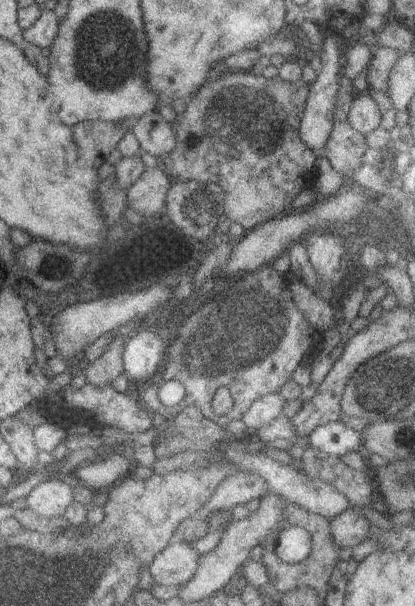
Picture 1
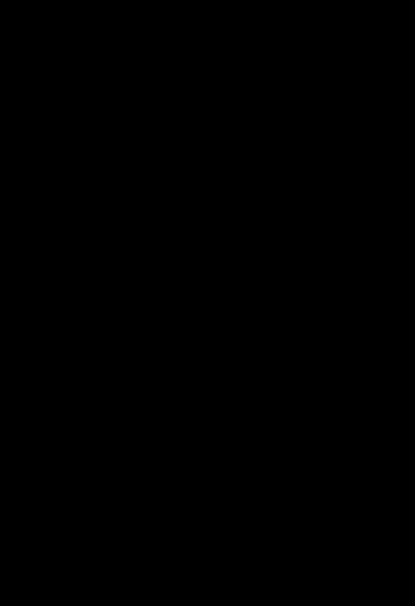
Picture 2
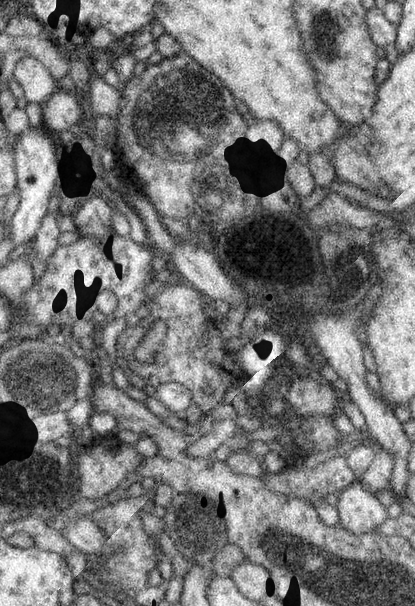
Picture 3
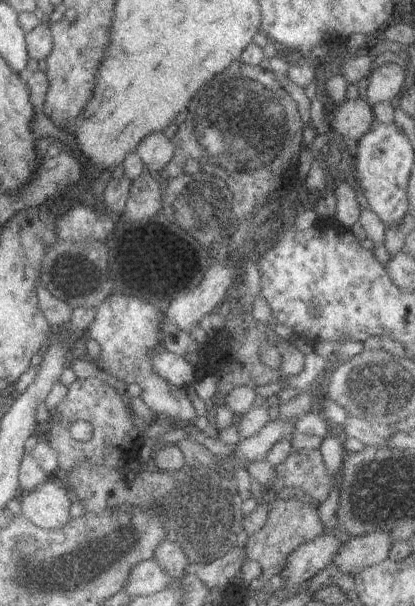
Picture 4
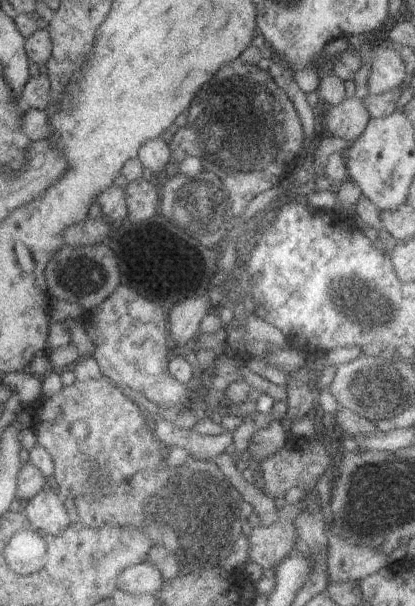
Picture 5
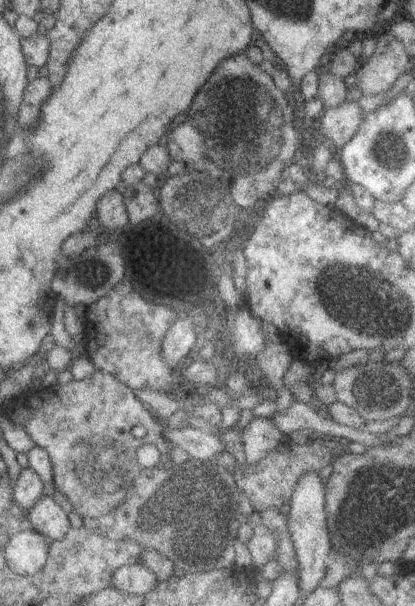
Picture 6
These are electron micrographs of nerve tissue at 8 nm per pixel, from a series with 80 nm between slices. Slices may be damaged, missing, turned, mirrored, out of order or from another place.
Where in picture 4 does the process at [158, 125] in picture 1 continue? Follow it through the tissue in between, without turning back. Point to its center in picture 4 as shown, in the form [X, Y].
[155, 151]

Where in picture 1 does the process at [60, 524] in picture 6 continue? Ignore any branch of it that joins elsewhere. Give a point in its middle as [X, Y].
[53, 499]

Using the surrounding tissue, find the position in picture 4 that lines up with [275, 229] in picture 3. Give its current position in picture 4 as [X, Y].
[146, 237]

